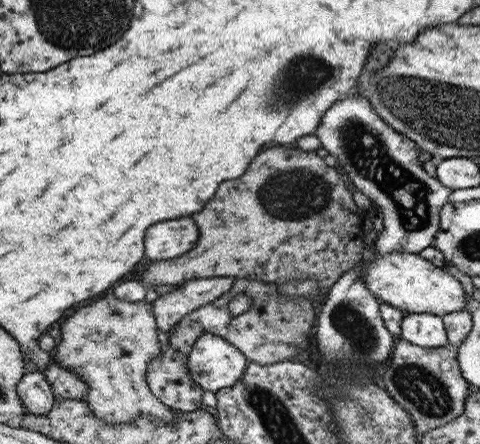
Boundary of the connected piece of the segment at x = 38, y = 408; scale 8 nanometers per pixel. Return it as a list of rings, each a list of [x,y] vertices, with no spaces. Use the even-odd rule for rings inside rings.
[[[44,371],[28,373],[19,383],[18,393],[23,400],[25,414],[45,415],[54,406],[54,391],[46,381]]]

